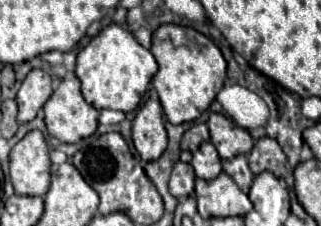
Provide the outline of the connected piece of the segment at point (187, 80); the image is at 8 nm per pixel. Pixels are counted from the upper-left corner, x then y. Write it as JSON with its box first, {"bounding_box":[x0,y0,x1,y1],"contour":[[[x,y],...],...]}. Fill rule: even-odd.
{"bounding_box":[151,25,227,123],"contour":[[[161,25],[153,35],[151,53],[159,63],[159,71],[153,77],[153,85],[159,93],[161,107],[169,123],[189,123],[197,119],[203,111],[207,111],[227,77],[227,63],[219,47],[193,27]]]}

